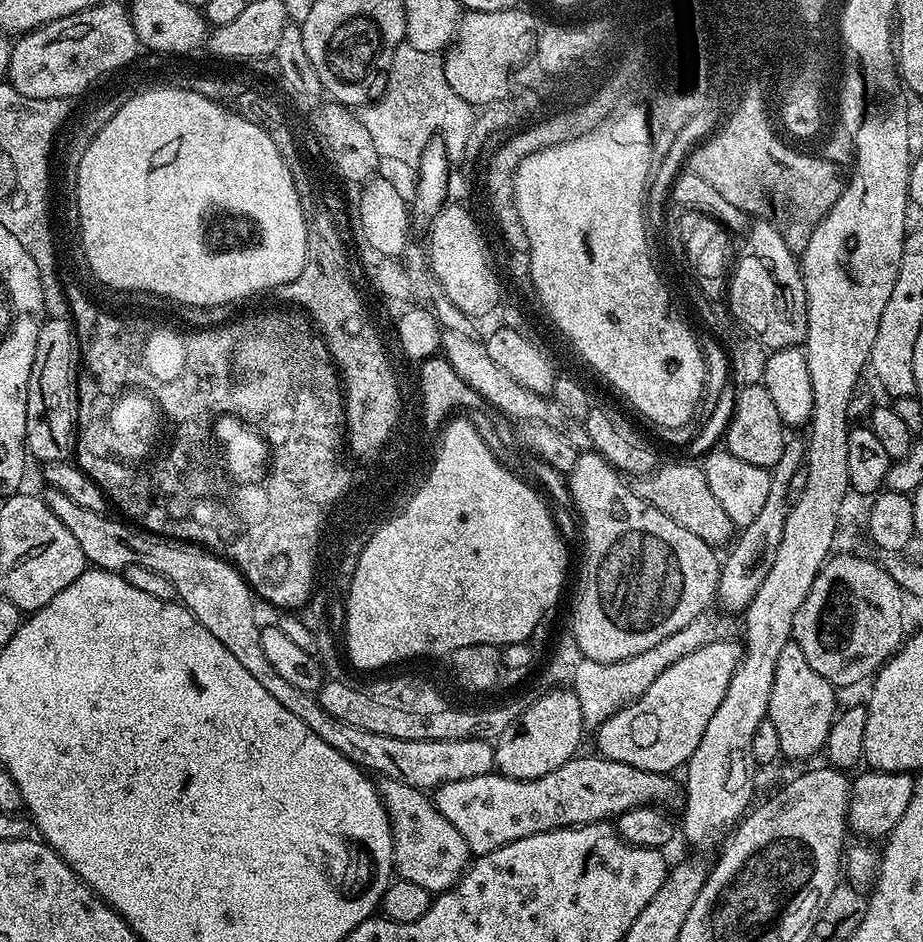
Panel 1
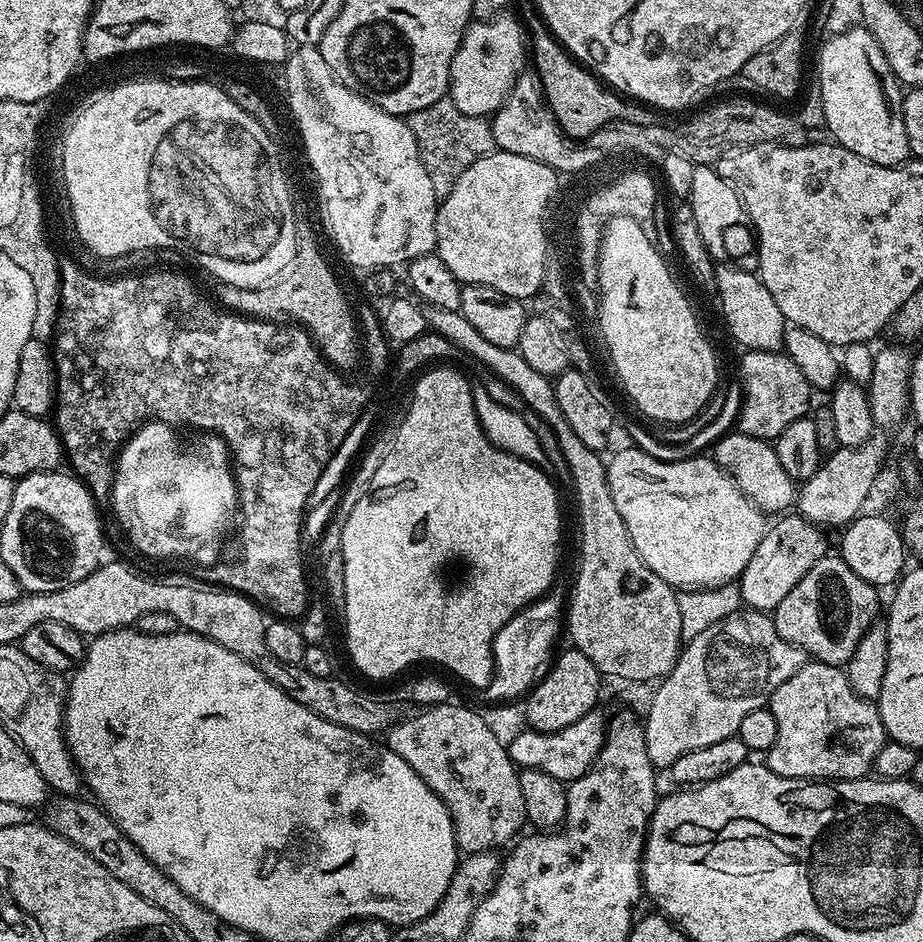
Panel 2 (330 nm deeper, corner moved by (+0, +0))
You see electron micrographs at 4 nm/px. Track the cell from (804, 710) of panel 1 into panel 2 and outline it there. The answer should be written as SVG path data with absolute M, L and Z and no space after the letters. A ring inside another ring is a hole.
M805 662L774 690L770 707L774 722L778 722L778 738L774 738L774 746L766 753L766 763L779 776L795 780L862 780L873 771L878 750L886 743L879 707L854 694L847 671L834 664Z

